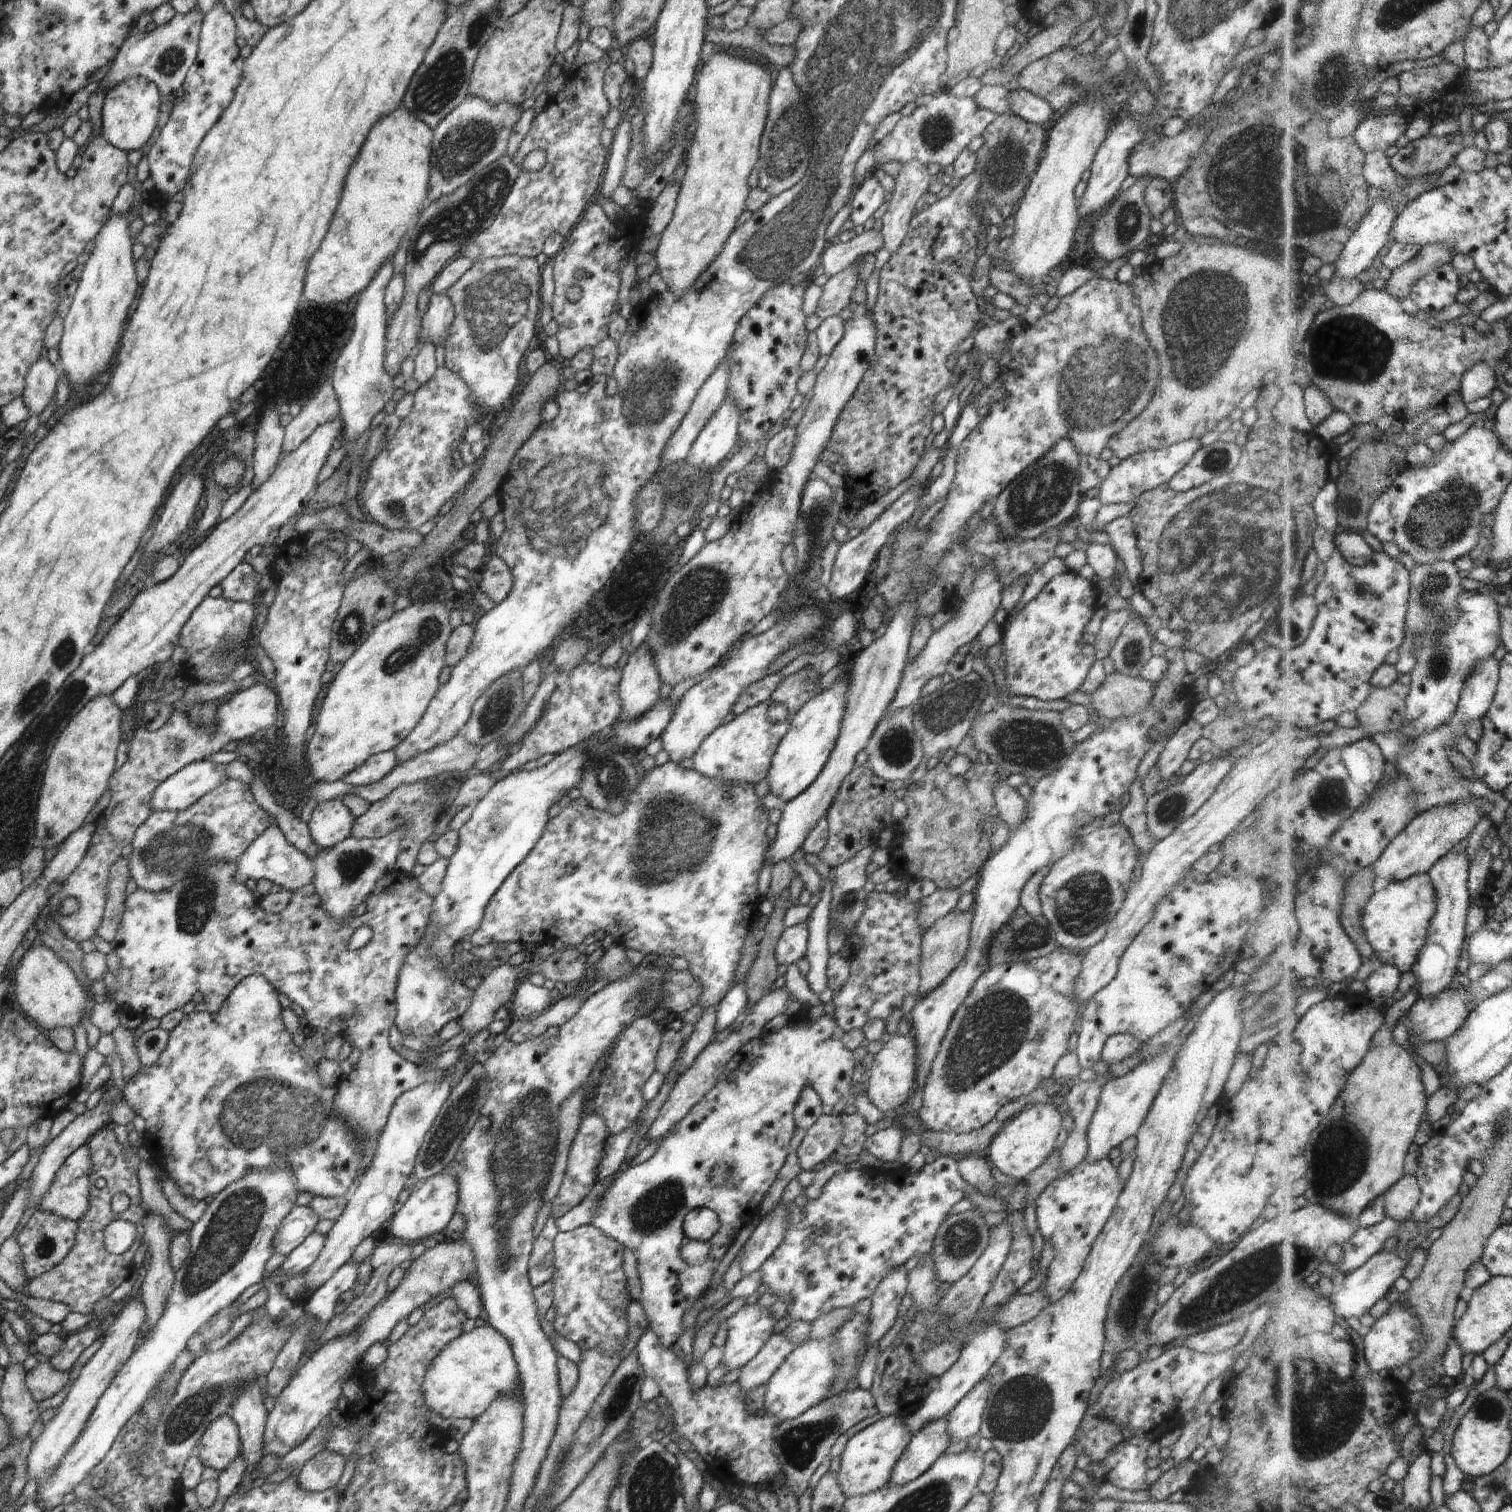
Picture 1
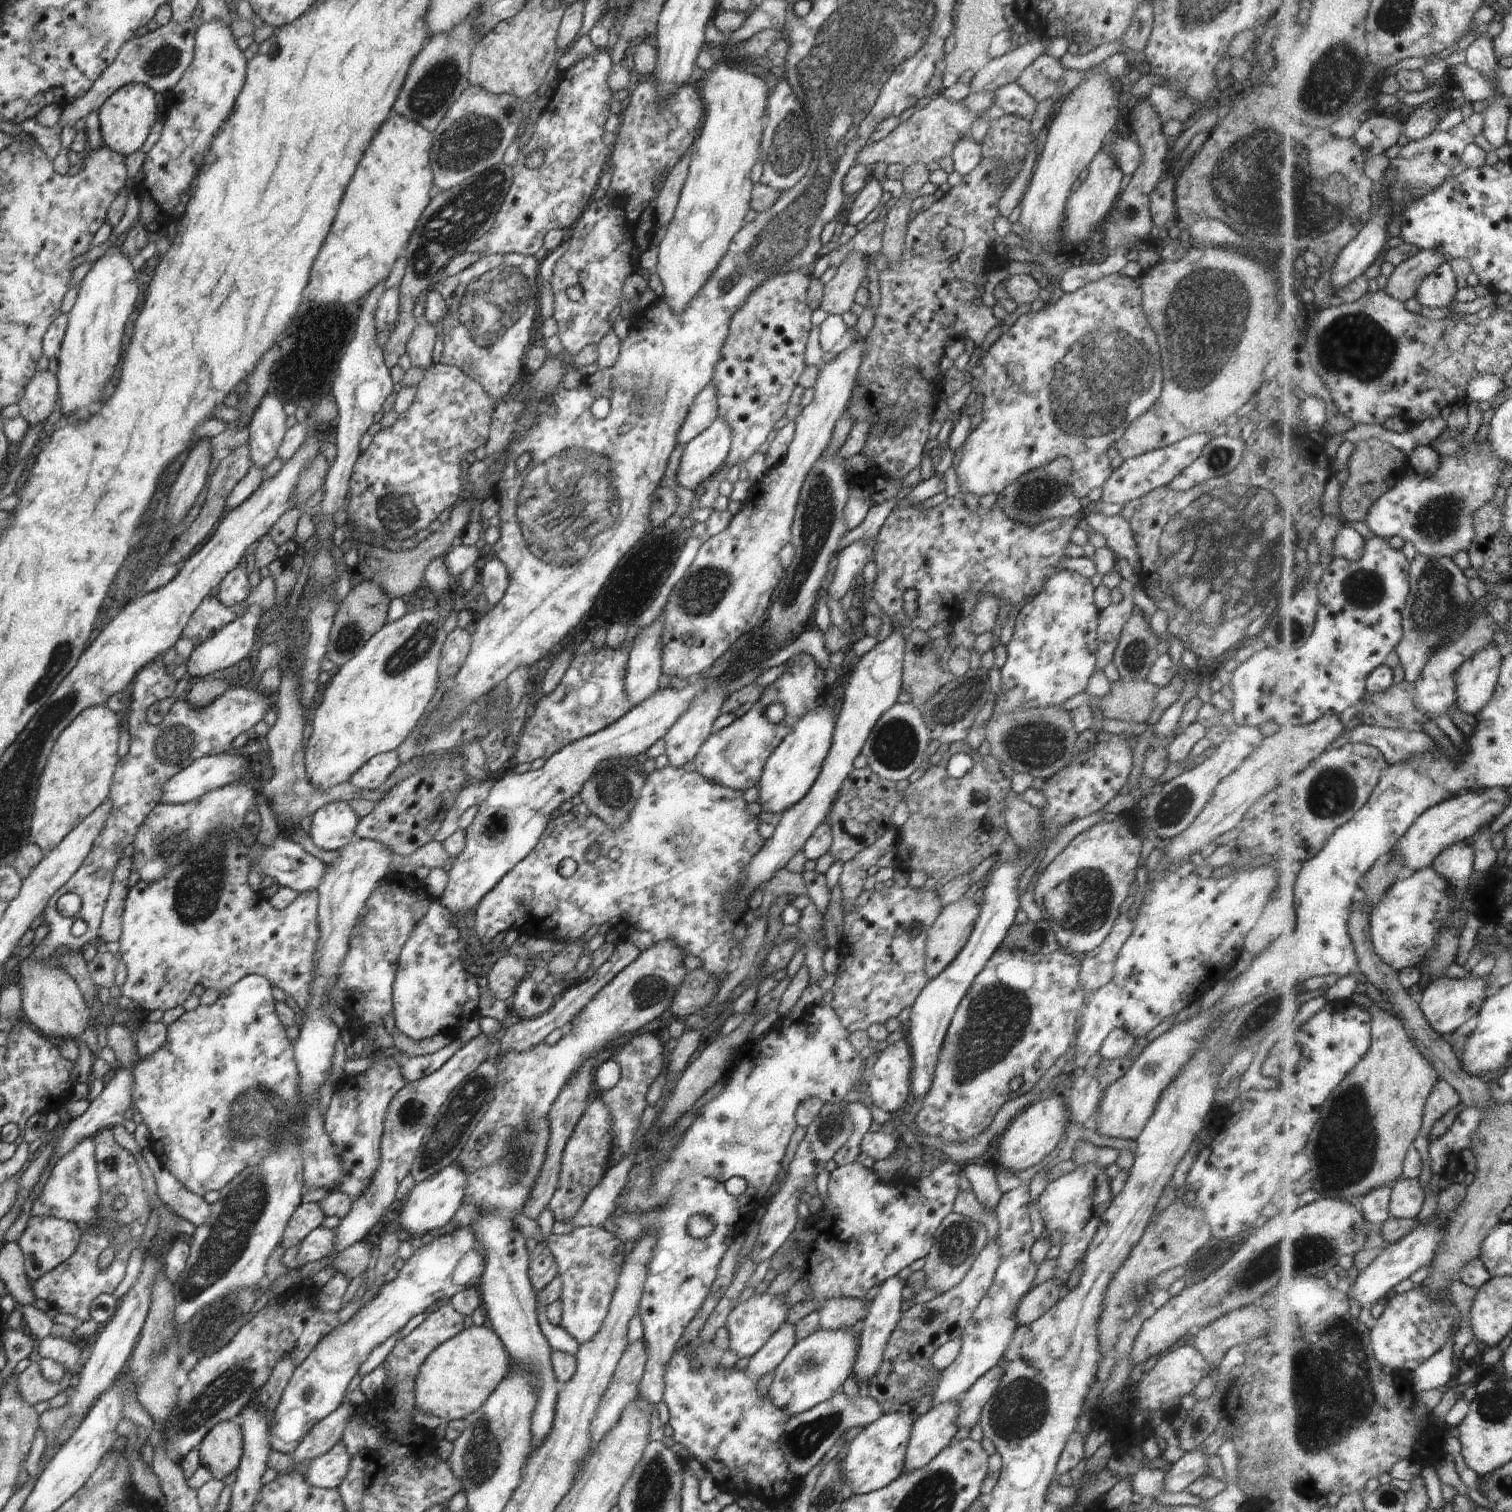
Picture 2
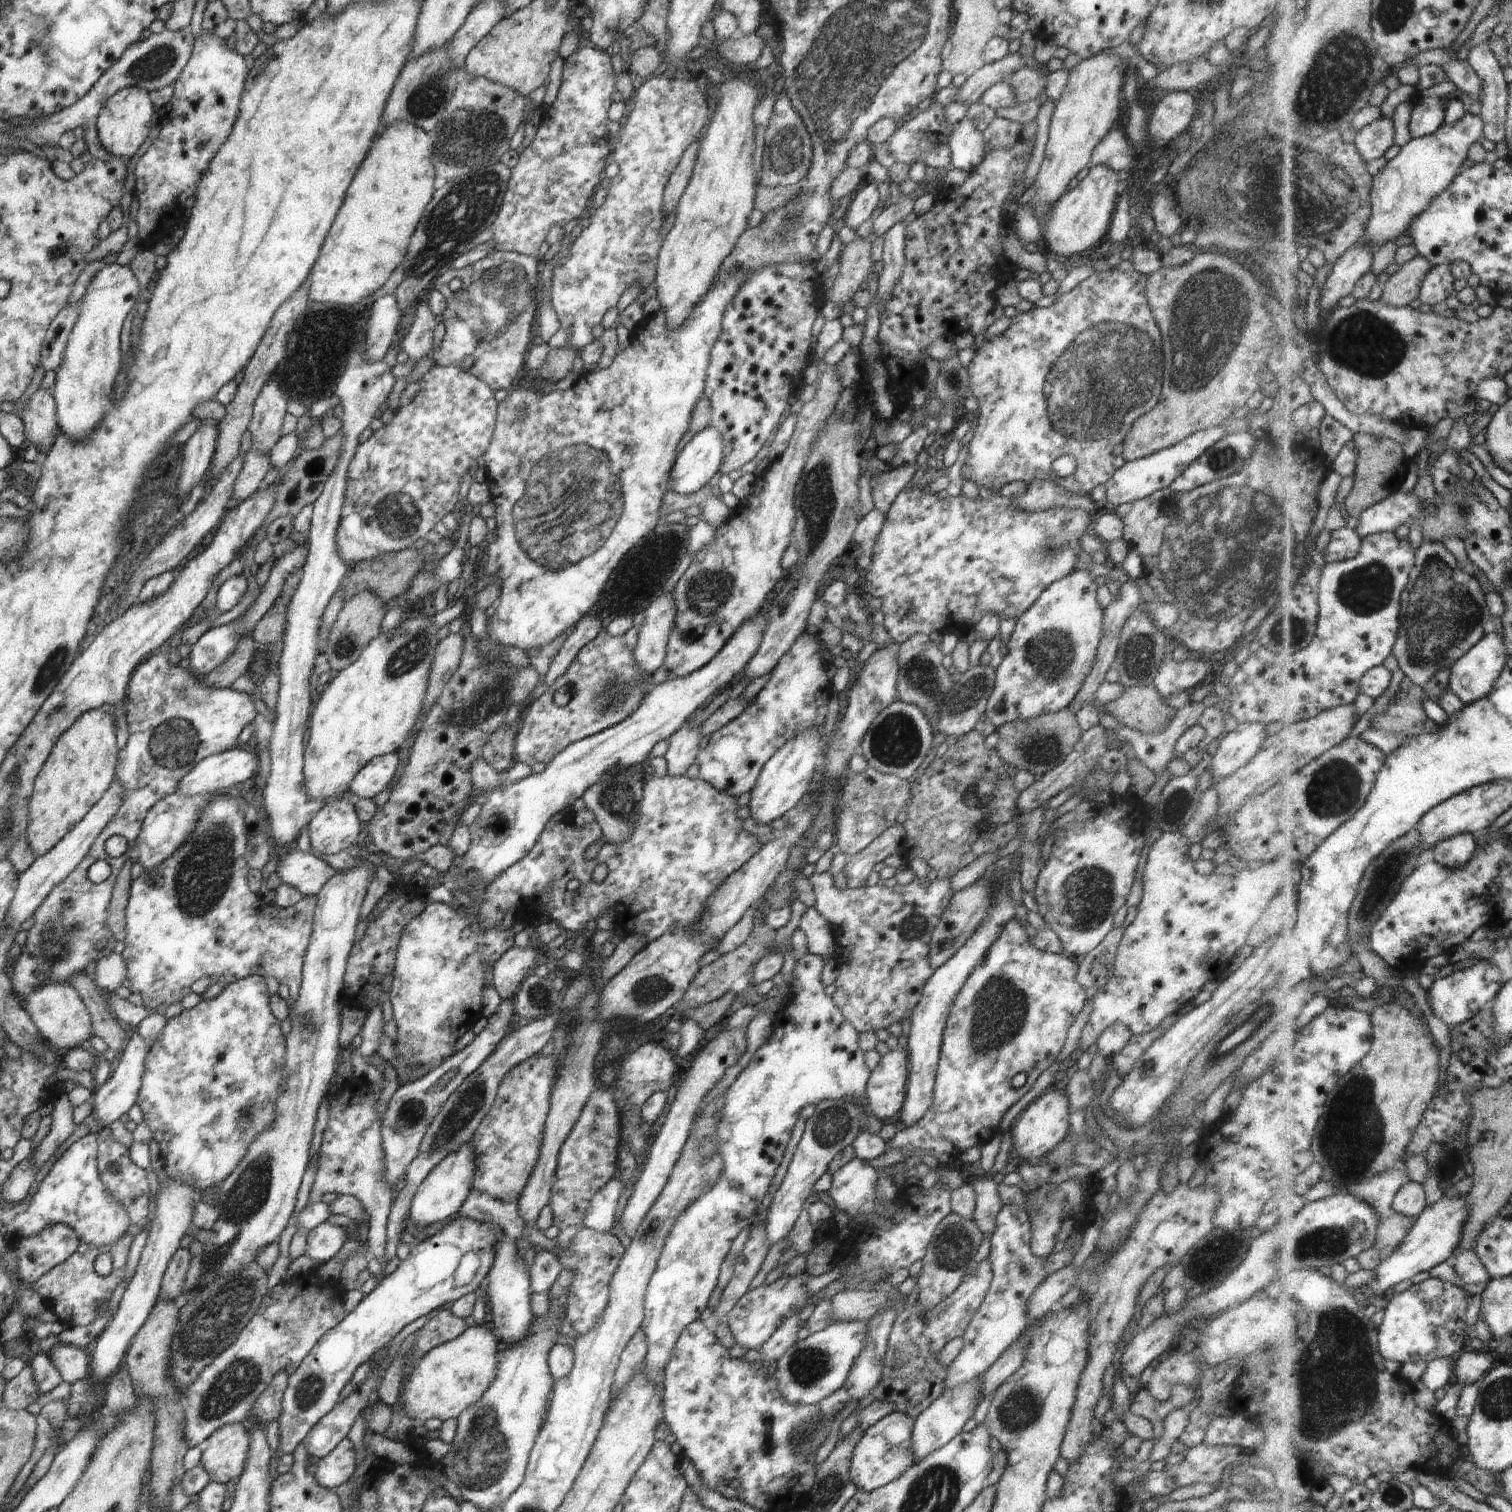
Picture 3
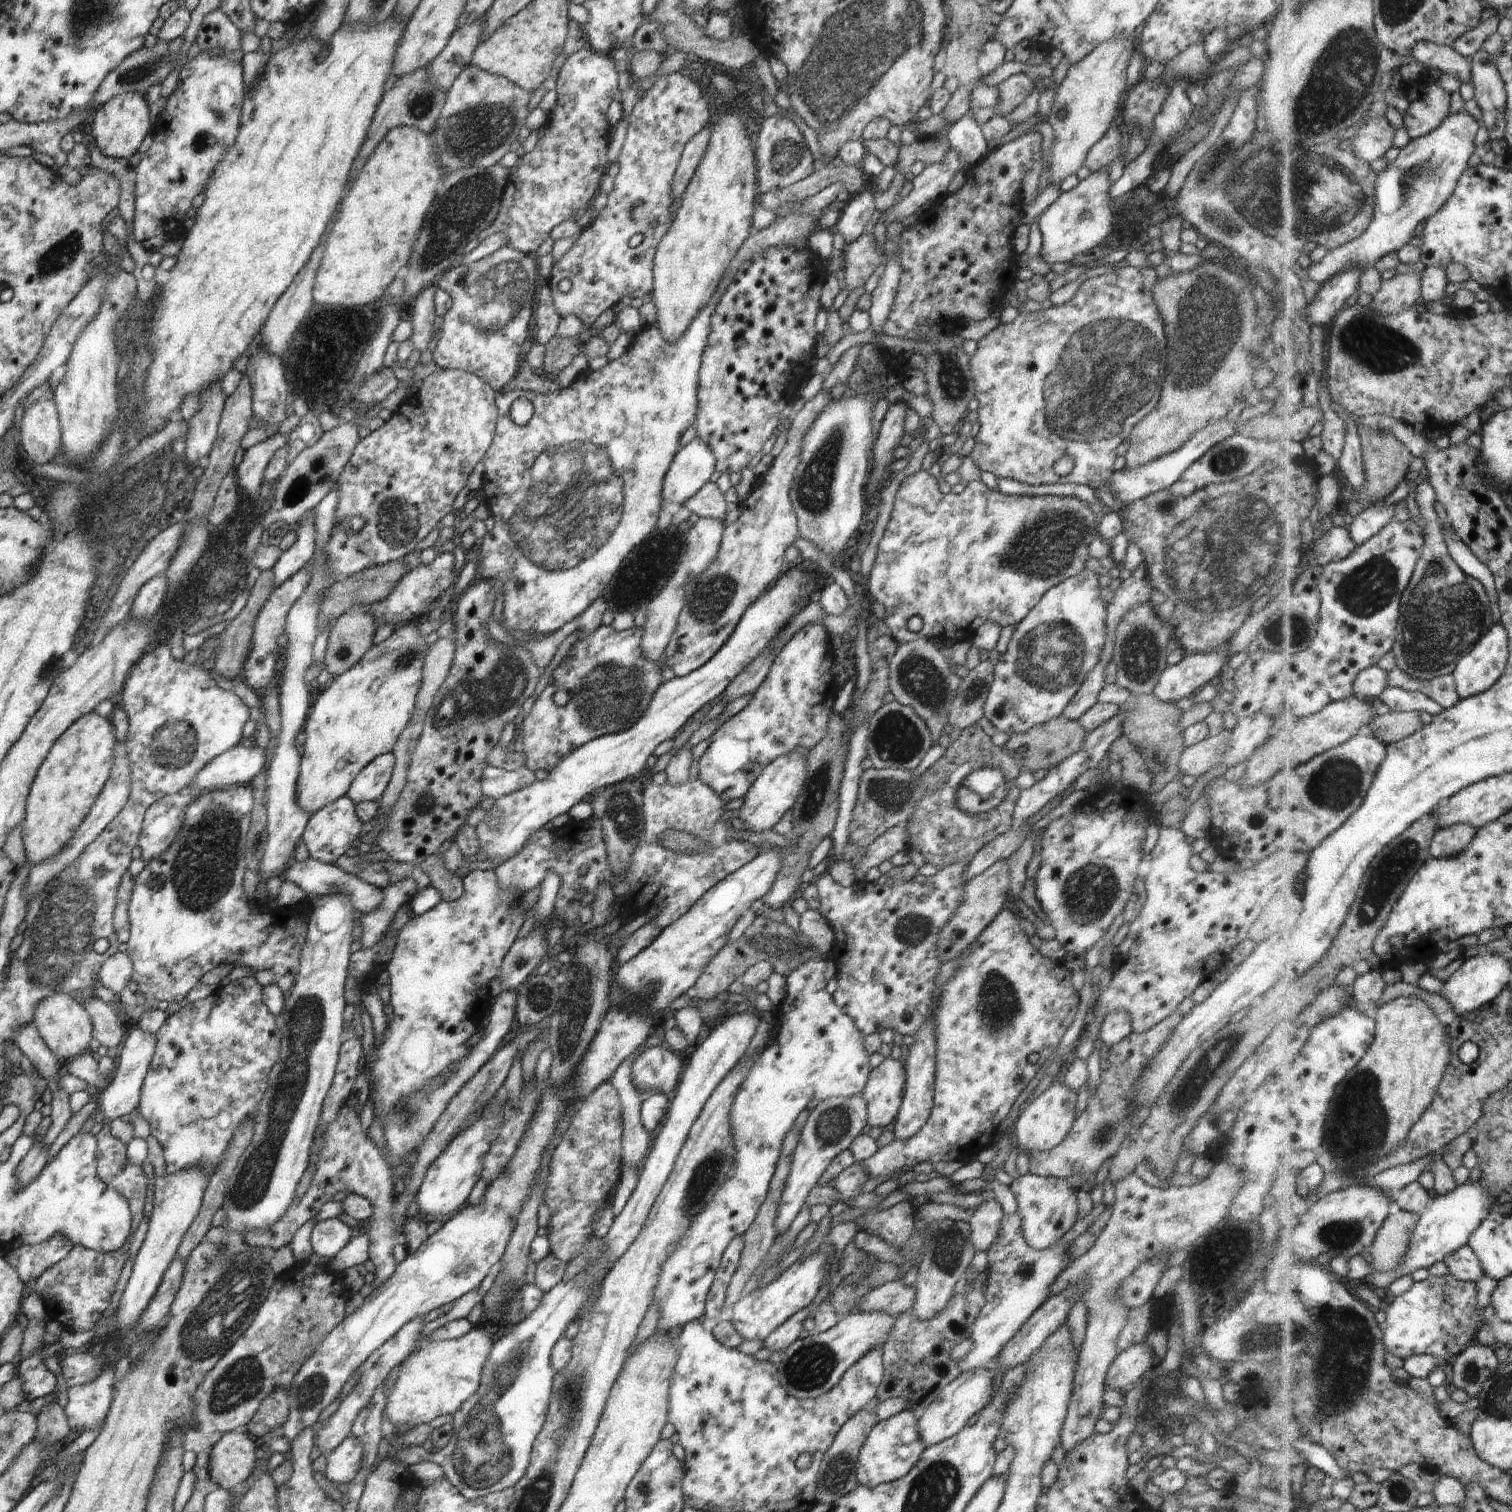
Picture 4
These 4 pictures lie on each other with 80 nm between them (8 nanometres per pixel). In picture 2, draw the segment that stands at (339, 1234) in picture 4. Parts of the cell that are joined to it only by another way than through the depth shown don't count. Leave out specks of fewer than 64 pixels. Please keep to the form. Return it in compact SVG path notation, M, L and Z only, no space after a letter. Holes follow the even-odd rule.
M318 1227L302 1240L291 1266L298 1266L301 1269L308 1263L328 1257L332 1252L334 1252L334 1229Z

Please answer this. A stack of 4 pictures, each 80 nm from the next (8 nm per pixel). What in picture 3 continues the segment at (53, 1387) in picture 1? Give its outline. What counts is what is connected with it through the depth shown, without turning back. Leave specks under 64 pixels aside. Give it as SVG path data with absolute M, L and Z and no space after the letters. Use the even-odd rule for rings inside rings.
M27 1366L16 1376L7 1382L2 1394L2 1406L4 1408L26 1409L29 1405L39 1400L38 1386L32 1374L32 1366Z

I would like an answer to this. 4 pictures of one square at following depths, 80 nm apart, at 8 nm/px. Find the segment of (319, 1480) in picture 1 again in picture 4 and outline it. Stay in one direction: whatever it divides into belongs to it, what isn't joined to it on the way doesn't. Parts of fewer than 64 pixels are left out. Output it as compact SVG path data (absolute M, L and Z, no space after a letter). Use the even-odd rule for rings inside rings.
M348 1435L332 1452L322 1458L323 1475L332 1482L351 1482L363 1468L363 1442Z

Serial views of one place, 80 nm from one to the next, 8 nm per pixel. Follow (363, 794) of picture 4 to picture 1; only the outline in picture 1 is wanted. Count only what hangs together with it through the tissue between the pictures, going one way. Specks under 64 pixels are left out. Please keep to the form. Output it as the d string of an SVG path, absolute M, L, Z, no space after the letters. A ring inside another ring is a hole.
M392 751L379 753L368 758L367 762L356 770L344 774L340 780L348 786L364 787L375 784L385 778L397 766L396 756Z

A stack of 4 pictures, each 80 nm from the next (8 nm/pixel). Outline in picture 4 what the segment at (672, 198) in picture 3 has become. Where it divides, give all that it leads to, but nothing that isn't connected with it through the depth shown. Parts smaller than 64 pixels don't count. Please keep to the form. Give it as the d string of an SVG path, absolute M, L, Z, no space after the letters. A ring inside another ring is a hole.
M708 126L699 130L694 137L690 138L682 151L675 175L671 184L673 198L679 201L686 190L692 175L698 168L702 157L705 155L711 137L711 128Z

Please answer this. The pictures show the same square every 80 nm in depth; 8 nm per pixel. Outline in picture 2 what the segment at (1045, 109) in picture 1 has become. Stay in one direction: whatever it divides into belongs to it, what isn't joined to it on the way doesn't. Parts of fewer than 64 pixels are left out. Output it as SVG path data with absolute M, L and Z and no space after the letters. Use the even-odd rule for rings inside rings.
M1011 83L994 91L994 107L1002 108L1007 115L1025 119L1033 116L1038 102L1017 83Z

